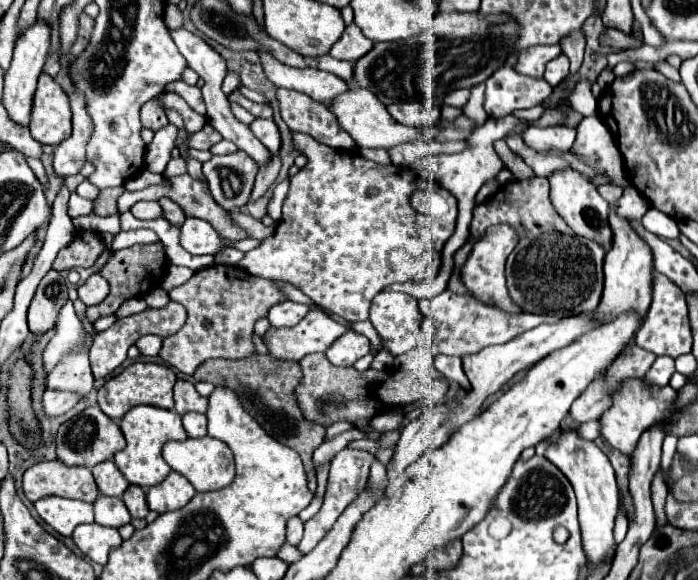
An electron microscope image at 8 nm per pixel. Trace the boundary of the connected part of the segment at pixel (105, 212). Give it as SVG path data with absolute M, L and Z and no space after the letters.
M123 186L119 188L107 188L103 190L97 198L95 198L95 206L93 206L93 214L97 216L109 216L109 214L115 214L117 212L117 198L125 192Z

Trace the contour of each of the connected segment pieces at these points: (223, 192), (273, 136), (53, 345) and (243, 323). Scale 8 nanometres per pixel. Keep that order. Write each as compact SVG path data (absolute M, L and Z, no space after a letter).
M239 150L227 156L213 156L203 164L203 174L215 202L225 210L235 212L249 202L257 164Z
M257 118L253 124L251 124L251 130L253 134L263 142L263 146L267 150L271 150L273 154L279 152L281 148L281 134L279 134L279 128L273 120L265 120L265 118Z
M69 300L61 314L59 314L59 322L57 322L57 334L53 336L53 340L49 342L49 346L45 348L45 368L47 372L53 372L53 368L57 366L59 358L63 352L69 352L69 350L79 350L81 348L81 342L85 342L83 338L83 328L79 326L81 322L77 320L75 316L75 310L73 310L73 302Z
M211 264L207 268L201 268L191 276L189 282L171 288L167 294L173 302L185 306L187 322L179 332L163 338L159 356L187 376L191 376L195 368L209 358L239 360L253 356L255 322L259 318L265 318L271 306L289 300L273 280L263 280L259 276L247 274L243 268L227 264Z

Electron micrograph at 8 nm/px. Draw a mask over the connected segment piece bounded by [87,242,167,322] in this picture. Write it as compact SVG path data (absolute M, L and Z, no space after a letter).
M161 242L157 244L149 244L149 246L131 246L131 248L125 248L125 250L119 250L119 252L111 252L111 258L109 262L105 264L105 268L101 270L103 272L103 278L109 282L111 286L111 292L109 296L97 304L97 306L91 306L87 308L87 318L91 322L95 322L97 318L101 316L109 316L109 314L115 314L117 308L131 296L143 296L149 288L155 288L159 286L163 274L165 274L165 248Z

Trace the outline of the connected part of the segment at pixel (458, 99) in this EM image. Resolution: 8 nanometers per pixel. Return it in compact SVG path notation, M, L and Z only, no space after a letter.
M451 90L451 94L447 94L443 102L463 108L467 104L467 100L469 100L469 90Z

